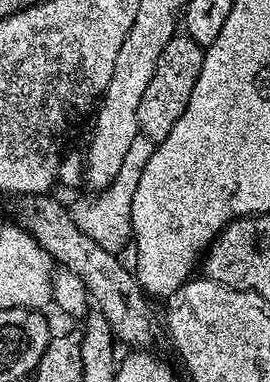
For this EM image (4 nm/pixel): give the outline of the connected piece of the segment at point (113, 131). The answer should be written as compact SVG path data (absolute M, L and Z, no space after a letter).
M132 21L132 29L120 45L120 57L116 57L116 69L112 69L112 81L108 81L106 91L97 104L98 116L94 119L94 132L90 135L90 144L84 154L84 183L94 193L105 191L108 184L120 173L120 164L128 154L132 141L139 135L138 110L140 97L144 97L144 89L148 89L148 81L156 69L156 61L160 61L160 53L164 53L164 45L174 38L180 23L138 23Z

